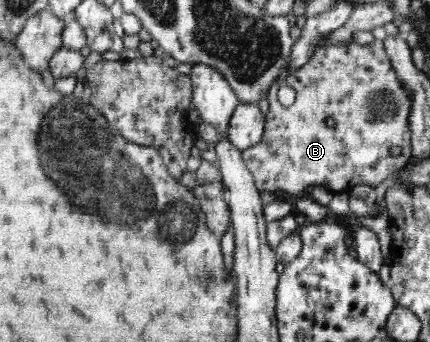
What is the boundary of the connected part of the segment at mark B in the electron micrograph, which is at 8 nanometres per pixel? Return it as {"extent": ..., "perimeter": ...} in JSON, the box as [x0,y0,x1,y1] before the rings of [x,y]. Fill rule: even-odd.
{"extent":[241,27,411,197],"perimeter":[[[376,27],[372,31],[374,43],[367,45],[358,45],[353,40],[342,44],[324,44],[304,67],[284,80],[276,81],[269,89],[269,110],[265,115],[262,140],[241,152],[260,191],[283,191],[304,197],[307,187],[312,186],[324,187],[335,193],[350,191],[356,185],[369,185],[374,189],[405,167],[411,155],[411,95],[398,82],[398,74],[382,43],[387,37],[382,28]],[[284,86],[296,90],[295,100],[288,107],[277,98],[278,89]]]}

